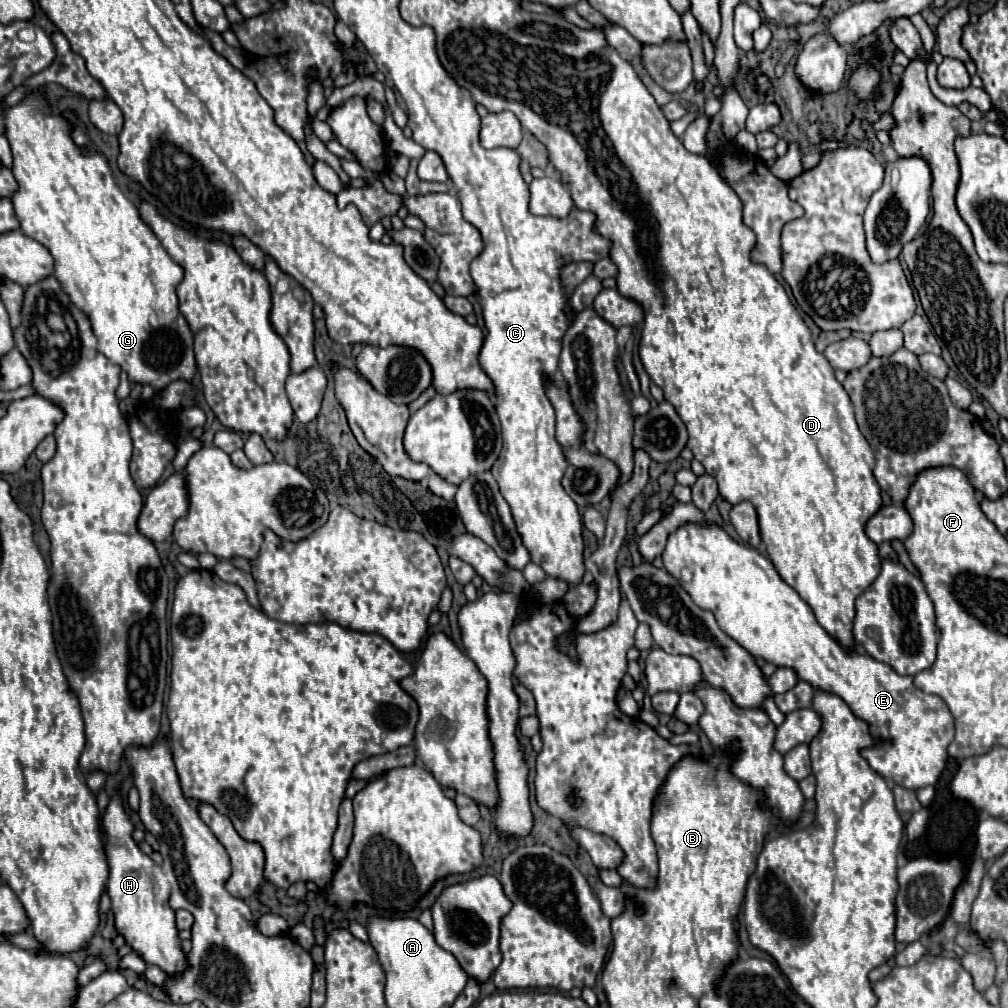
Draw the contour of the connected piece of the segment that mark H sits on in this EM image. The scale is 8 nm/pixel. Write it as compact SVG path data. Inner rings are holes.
M113 798L109 802L103 816L103 826L107 832L109 860L107 892L111 898L117 932L147 966L159 966L169 978L181 978L181 974L189 970L189 962L187 954L181 948L175 912L169 908L169 882L161 866L157 866L147 854L137 848L135 840L131 838L131 820L125 814L119 798Z

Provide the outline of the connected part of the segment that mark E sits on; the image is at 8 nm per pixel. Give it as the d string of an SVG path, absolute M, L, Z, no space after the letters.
M685 524L673 536L669 536L667 548L663 552L663 564L667 572L675 576L679 584L693 596L695 604L699 608L711 610L717 622L721 624L721 630L727 632L733 640L737 640L755 658L759 656L775 666L791 668L795 670L799 680L811 684L815 690L831 692L843 698L851 712L859 720L865 720L869 724L869 734L875 740L875 744L863 748L861 756L865 756L865 760L877 774L909 790L917 790L939 780L947 762L947 746L955 736L953 718L947 704L939 696L931 696L919 690L913 684L913 676L901 676L891 666L871 658L869 654L841 646L817 622L811 606L789 584L781 580L767 556L755 552L753 548L737 544L717 526Z

